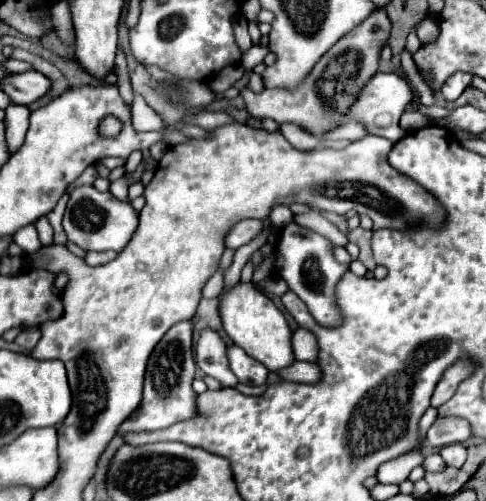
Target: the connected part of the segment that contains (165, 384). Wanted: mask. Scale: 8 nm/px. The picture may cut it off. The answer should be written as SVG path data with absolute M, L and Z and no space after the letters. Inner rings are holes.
M191 322L175 324L155 346L147 362L145 386L143 386L143 400L139 408L119 426L117 434L121 432L141 432L141 430L161 430L175 422L187 420L195 414L195 398L197 394L191 388L195 378L195 360L191 352Z

